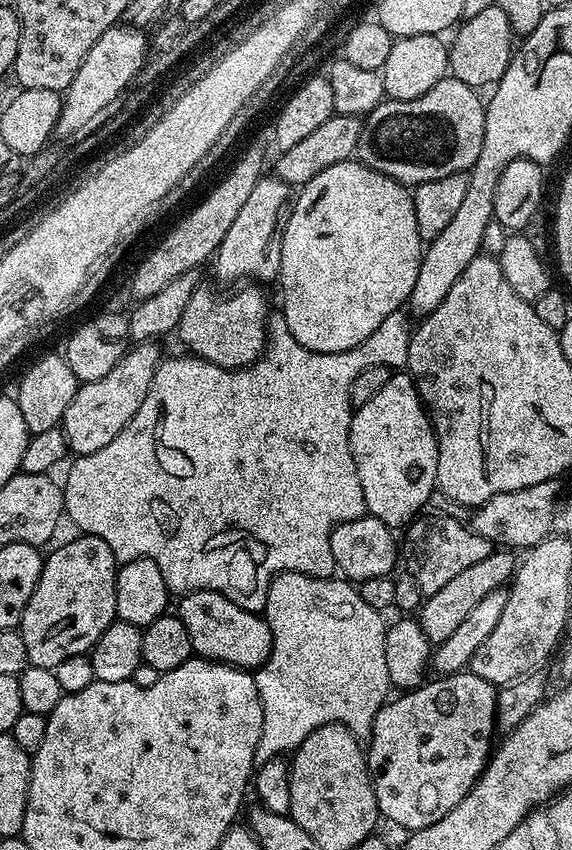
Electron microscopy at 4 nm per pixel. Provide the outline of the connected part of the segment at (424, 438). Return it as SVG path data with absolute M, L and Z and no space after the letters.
M392 374L365 405L353 411L349 446L371 515L393 530L403 529L421 515L420 507L427 505L437 491L438 442L411 376Z

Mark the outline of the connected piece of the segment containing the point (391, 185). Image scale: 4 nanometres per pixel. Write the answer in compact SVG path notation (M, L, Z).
M353 158L338 162L338 166L330 166L330 170L322 170L310 183L303 185L295 197L289 211L288 220L284 223L282 238L282 262L278 284L284 287L284 305L282 311L290 334L298 343L314 352L344 352L366 342L370 334L382 325L390 314L403 309L408 303L408 295L414 290L414 278L418 278L418 266L422 255L422 241L418 234L418 218L414 218L414 202L412 193L405 185L394 178L382 174L373 168L367 168L359 159Z

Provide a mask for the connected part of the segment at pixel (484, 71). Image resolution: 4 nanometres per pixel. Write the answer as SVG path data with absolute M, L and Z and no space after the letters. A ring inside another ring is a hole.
M493 2L475 18L464 20L455 32L456 37L448 44L448 66L451 75L477 90L497 84L507 70L508 63L512 61L514 51L514 33L506 14L502 14L502 10Z

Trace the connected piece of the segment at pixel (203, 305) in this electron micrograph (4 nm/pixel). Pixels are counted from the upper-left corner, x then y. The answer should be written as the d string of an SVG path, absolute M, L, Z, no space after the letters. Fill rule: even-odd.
M201 286L190 294L186 310L182 310L178 337L191 355L219 368L244 368L263 355L268 343L268 296L260 286L240 286L219 292ZM236 291L237 292L232 292Z

